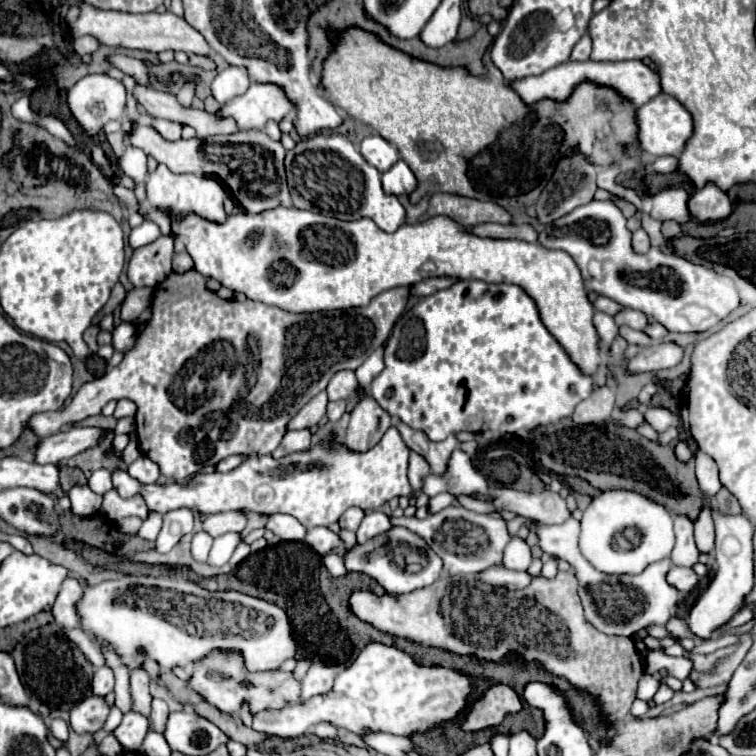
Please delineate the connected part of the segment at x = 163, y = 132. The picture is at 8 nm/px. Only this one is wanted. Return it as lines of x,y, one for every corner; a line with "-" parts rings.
147,119
147,123
167,141
177,141
181,137
181,123
173,123
165,119

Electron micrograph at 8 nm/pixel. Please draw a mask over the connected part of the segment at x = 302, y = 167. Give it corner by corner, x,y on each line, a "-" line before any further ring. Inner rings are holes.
315,135
301,139
285,157
287,183
293,205
327,217
355,221
361,217
373,219
383,231
397,231
407,211
395,195
387,195
381,187
381,173
365,163
357,147
343,135

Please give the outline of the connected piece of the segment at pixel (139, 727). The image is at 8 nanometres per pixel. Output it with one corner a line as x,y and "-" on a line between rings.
131,711
123,715
121,725
113,733
123,747
127,747
129,751
139,751
147,731
149,731
149,719

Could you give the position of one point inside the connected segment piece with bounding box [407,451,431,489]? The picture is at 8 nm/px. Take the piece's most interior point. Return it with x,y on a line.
418,467

